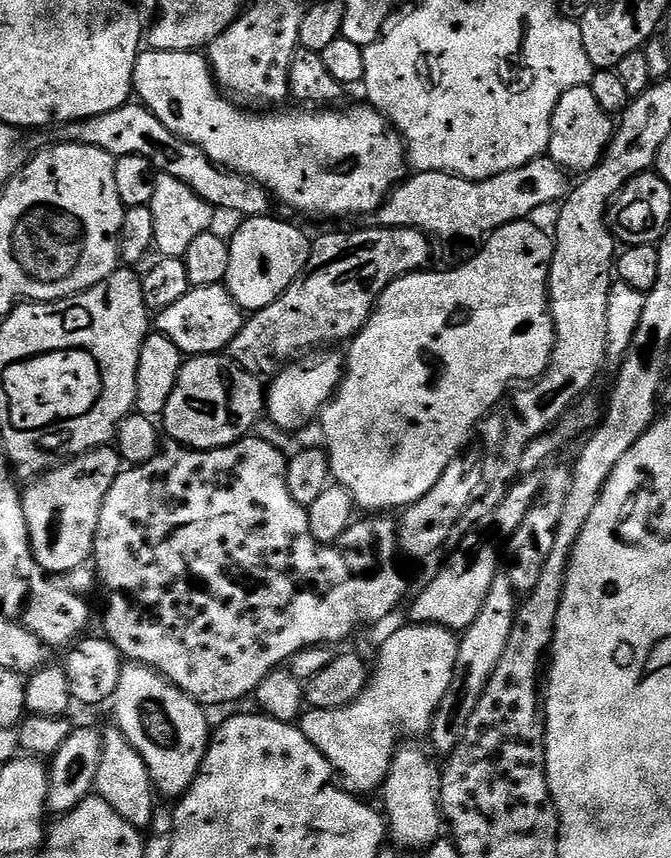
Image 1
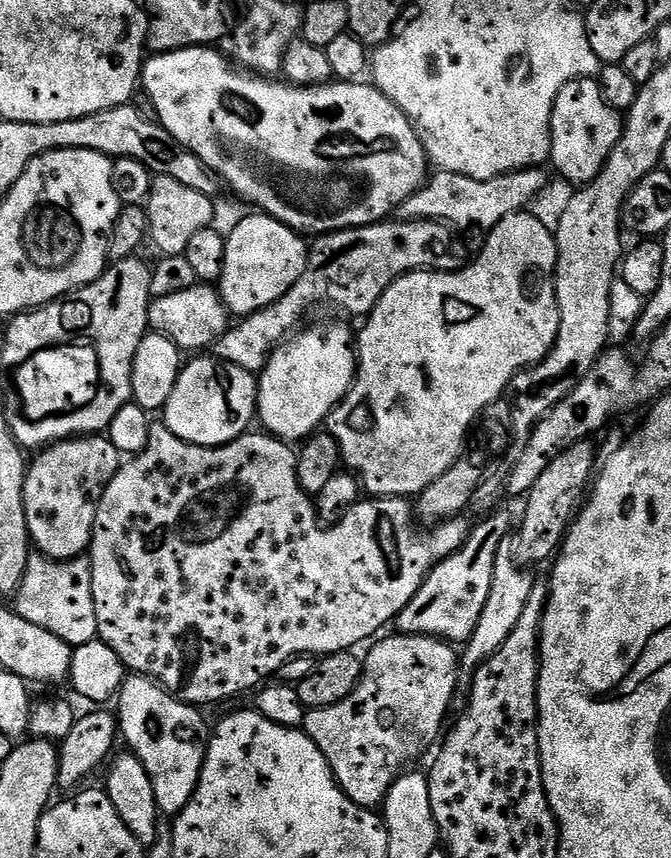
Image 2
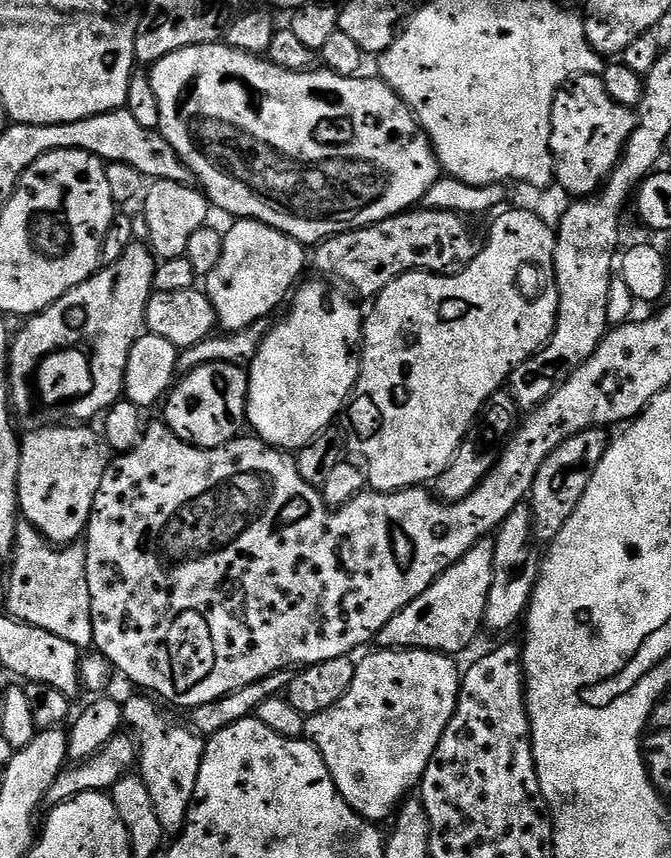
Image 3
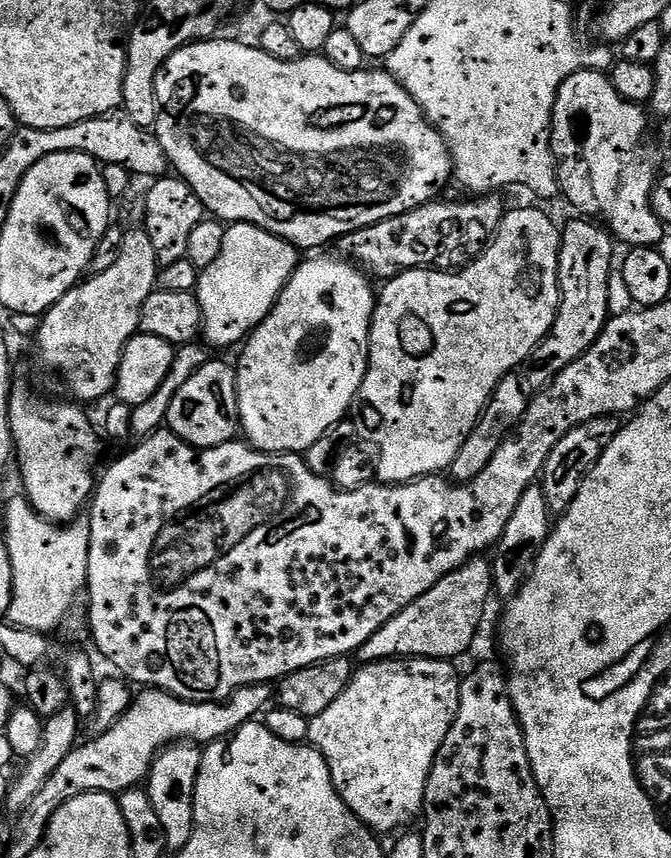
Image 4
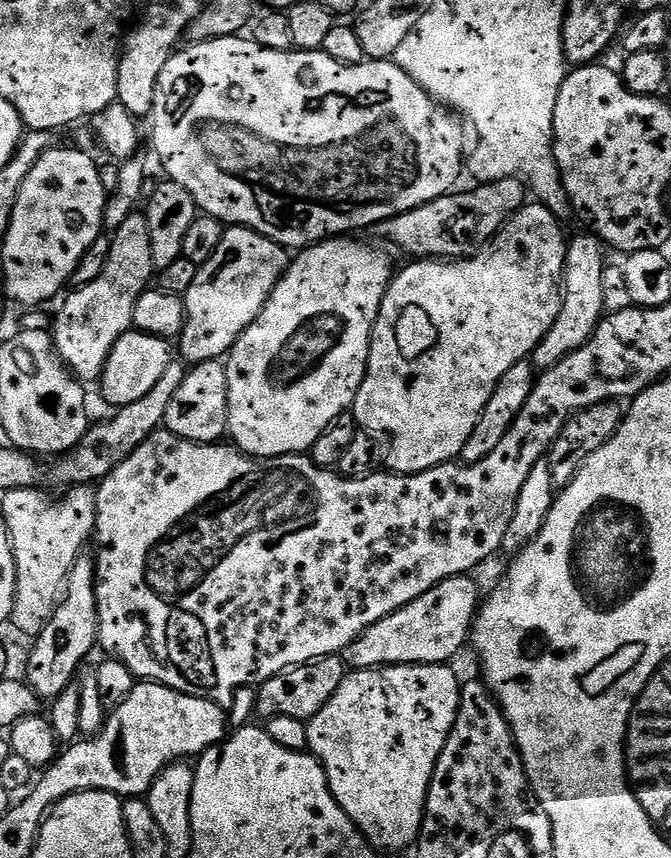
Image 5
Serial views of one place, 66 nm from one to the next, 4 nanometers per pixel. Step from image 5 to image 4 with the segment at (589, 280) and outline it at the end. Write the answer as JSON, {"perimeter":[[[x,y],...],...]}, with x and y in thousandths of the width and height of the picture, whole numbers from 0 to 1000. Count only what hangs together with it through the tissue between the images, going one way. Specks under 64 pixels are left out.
{"perimeter":[[[858,254],[839,262],[835,273],[835,360],[817,392],[796,407],[778,429],[782,452],[803,455],[849,427],[869,410],[879,408],[897,389],[906,366],[906,330],[915,315],[912,284],[915,276],[905,266],[876,254]]]}

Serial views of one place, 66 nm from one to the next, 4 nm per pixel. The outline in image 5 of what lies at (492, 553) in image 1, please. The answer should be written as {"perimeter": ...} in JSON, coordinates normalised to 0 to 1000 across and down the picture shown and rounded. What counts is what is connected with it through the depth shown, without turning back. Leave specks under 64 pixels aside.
{"perimeter":[[[702,670],[672,671],[653,683],[635,688],[629,697],[617,697],[605,706],[599,706],[587,716],[557,725],[522,753],[516,753],[510,761],[513,773],[520,780],[571,779],[581,774],[668,774],[690,758],[692,751],[699,749],[703,735],[703,724],[708,723],[711,712],[718,703],[715,685],[703,677]]]}

